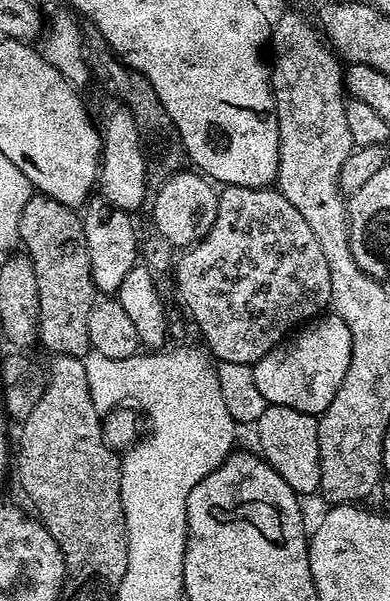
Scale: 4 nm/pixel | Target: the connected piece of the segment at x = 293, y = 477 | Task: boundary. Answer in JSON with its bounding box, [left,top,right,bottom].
[257,404,321,495]

